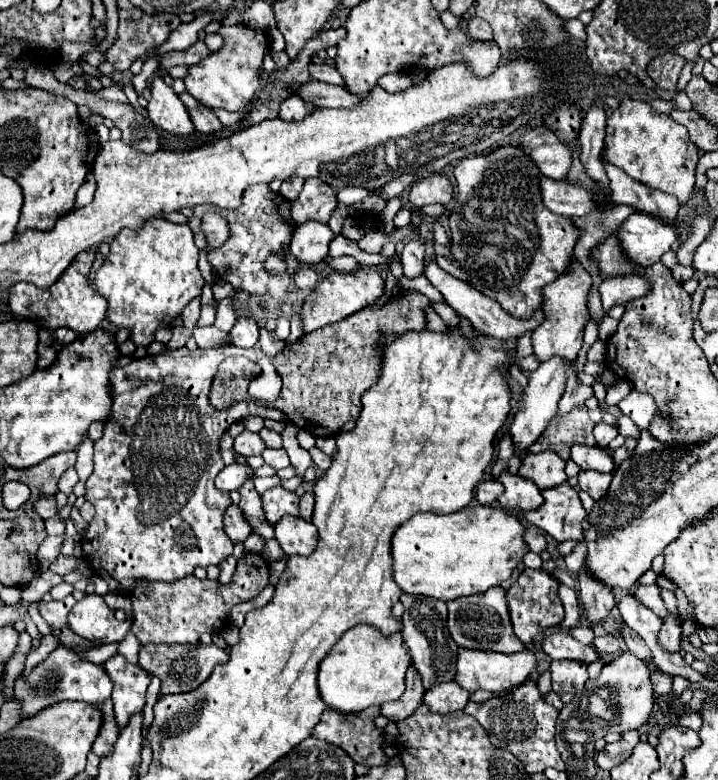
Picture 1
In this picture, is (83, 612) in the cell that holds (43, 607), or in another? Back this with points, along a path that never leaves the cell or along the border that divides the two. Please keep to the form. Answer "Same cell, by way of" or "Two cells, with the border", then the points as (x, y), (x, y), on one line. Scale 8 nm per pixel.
Two cells, with the border (77, 600), (76, 605), (74, 605), (74, 608), (68, 615), (67, 628), (75, 636), (78, 636), (81, 640), (86, 640), (88, 643)

